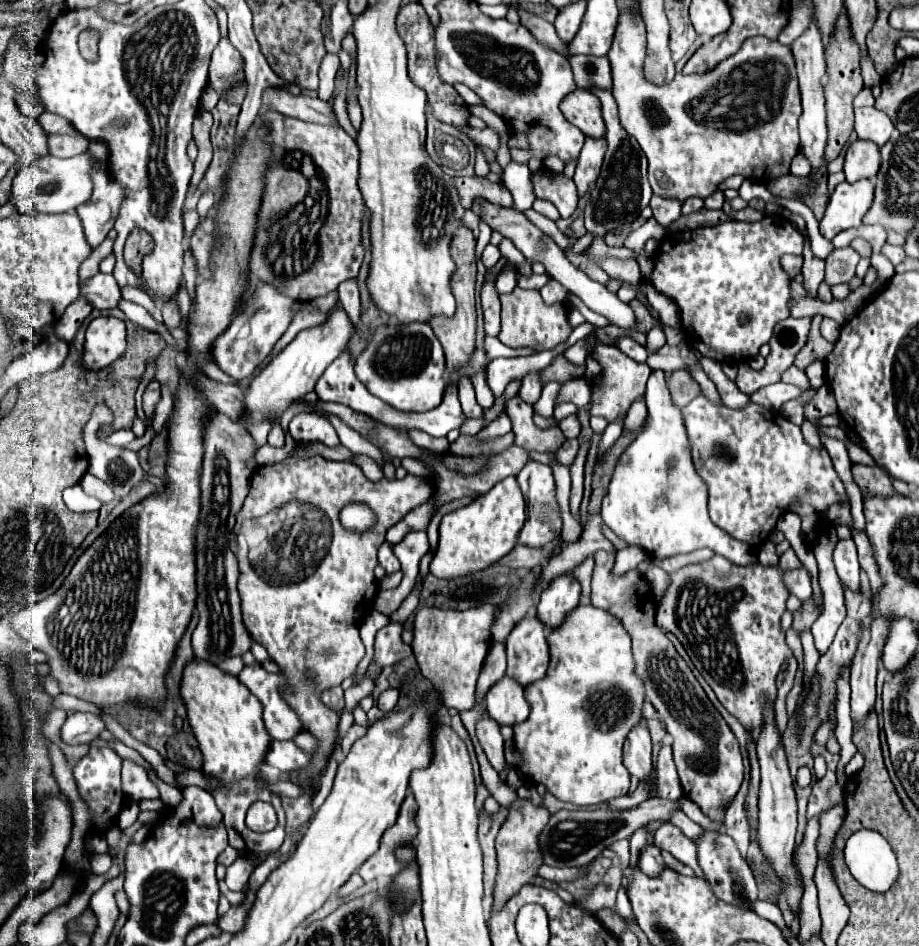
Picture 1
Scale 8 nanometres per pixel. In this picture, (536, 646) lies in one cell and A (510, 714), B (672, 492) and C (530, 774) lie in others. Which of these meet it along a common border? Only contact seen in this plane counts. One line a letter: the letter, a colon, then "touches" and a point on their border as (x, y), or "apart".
A: touches (516, 680)
B: apart
C: touches (548, 661)

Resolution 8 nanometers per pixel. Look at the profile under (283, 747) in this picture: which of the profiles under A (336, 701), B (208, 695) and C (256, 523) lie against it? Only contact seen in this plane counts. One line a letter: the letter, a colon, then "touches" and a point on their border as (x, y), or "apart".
A: apart
B: touches (267, 750)
C: touches (302, 768)

